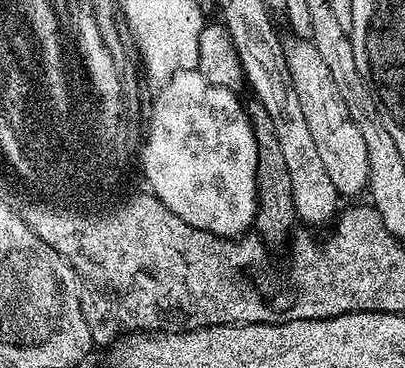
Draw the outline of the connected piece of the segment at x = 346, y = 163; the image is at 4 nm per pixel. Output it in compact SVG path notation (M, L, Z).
M289 38L284 44L284 52L294 90L302 105L302 114L306 116L306 126L310 128L310 137L314 137L314 145L326 165L326 173L330 181L334 181L334 189L341 197L363 192L370 173L366 144L362 141L358 125L354 125L350 112L346 110L346 101L342 101L342 93L338 93L338 85L334 85L334 76L330 74L329 67L322 61L315 45L307 39Z

